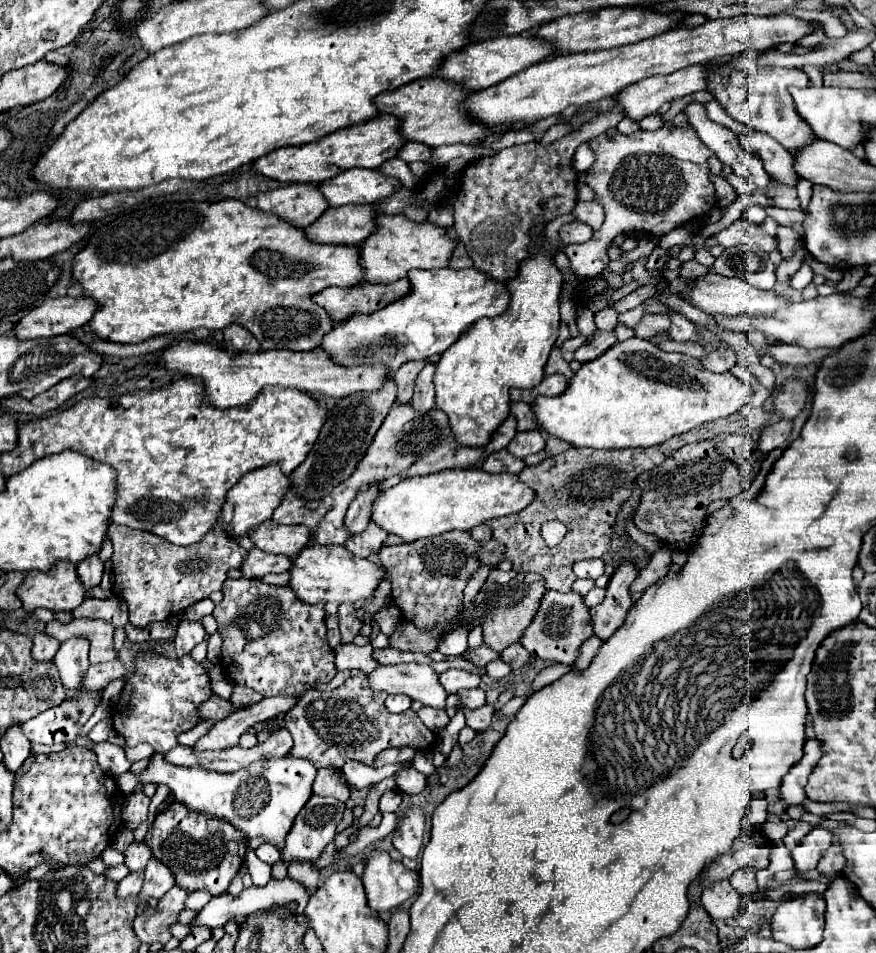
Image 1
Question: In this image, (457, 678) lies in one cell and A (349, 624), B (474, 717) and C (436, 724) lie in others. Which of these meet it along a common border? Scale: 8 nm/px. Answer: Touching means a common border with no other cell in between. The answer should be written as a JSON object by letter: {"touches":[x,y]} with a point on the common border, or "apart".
{"A":"apart","B":"apart","C":"apart"}

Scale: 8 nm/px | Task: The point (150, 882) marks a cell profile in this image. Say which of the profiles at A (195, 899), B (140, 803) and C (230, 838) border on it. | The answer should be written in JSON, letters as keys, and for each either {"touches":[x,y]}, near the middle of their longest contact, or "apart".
{"A":"apart","B":"apart","C":{"touches":[167,866]}}

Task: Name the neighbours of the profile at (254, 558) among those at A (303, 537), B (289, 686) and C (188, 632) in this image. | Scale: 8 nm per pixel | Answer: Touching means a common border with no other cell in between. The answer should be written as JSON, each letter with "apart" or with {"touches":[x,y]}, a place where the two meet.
{"A":{"touches":[273,553]},"B":{"touches":[252,578]},"C":"apart"}

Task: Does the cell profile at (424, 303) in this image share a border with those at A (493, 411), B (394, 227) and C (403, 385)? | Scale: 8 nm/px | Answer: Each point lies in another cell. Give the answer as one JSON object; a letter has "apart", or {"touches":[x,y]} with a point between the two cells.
{"A":{"touches":[482,318]},"B":{"touches":[426,269]},"C":{"touches":[400,366]}}

